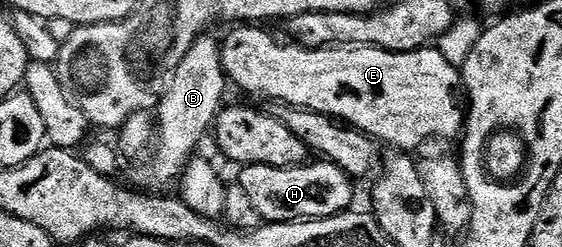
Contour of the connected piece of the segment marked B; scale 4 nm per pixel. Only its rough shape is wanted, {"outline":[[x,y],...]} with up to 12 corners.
{"outline":[[200,36],[156,108],[142,190],[175,185],[224,102],[223,47]]}

